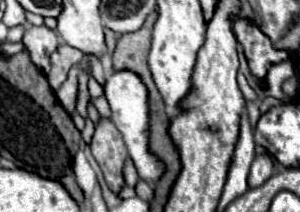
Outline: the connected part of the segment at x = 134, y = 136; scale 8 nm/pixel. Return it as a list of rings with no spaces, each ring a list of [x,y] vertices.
[[[111,70],[109,78],[105,80],[103,92],[105,92],[105,98],[111,108],[111,120],[123,134],[123,140],[127,144],[129,156],[137,168],[139,178],[145,182],[157,182],[163,176],[163,162],[159,162],[159,158],[155,158],[155,154],[151,154],[151,150],[147,150],[149,94],[147,94],[143,80],[139,78],[139,74],[135,74],[131,70]]]

